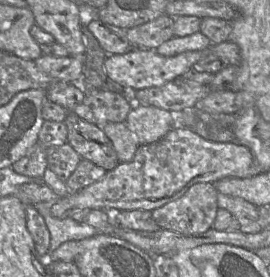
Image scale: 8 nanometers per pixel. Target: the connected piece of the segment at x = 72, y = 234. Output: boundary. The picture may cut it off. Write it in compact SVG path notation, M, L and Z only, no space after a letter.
M37 203L35 209L43 216L46 226L50 232L49 253L56 250L61 244L67 241L81 241L86 238L96 236L100 231L83 222L78 223L71 217L63 219L55 218L50 212L53 203Z

